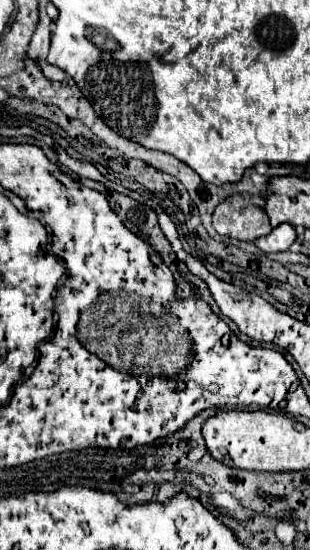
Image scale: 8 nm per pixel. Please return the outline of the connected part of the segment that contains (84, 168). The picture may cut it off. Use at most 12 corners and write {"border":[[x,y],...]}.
{"border":[[74,159],[67,167],[81,178],[111,184],[90,162]]}

